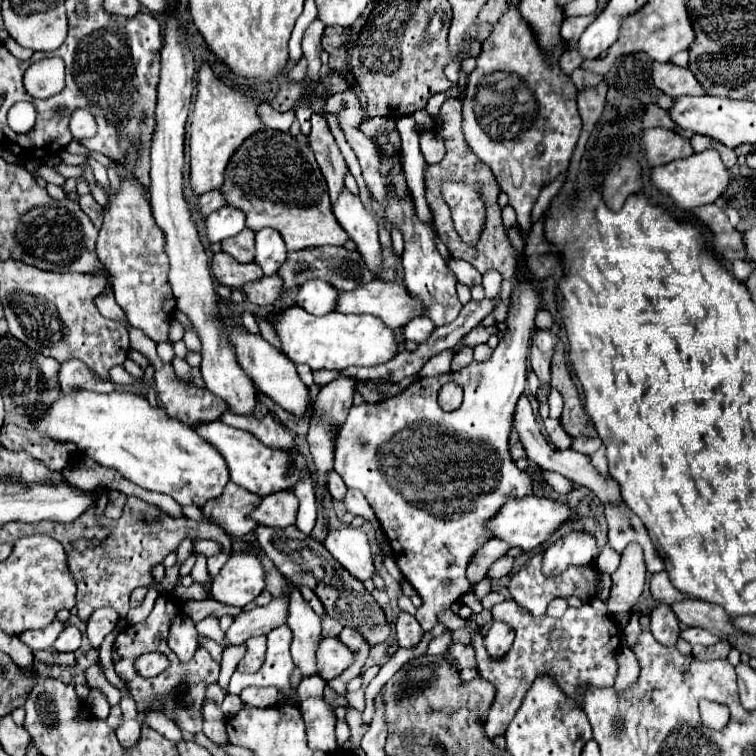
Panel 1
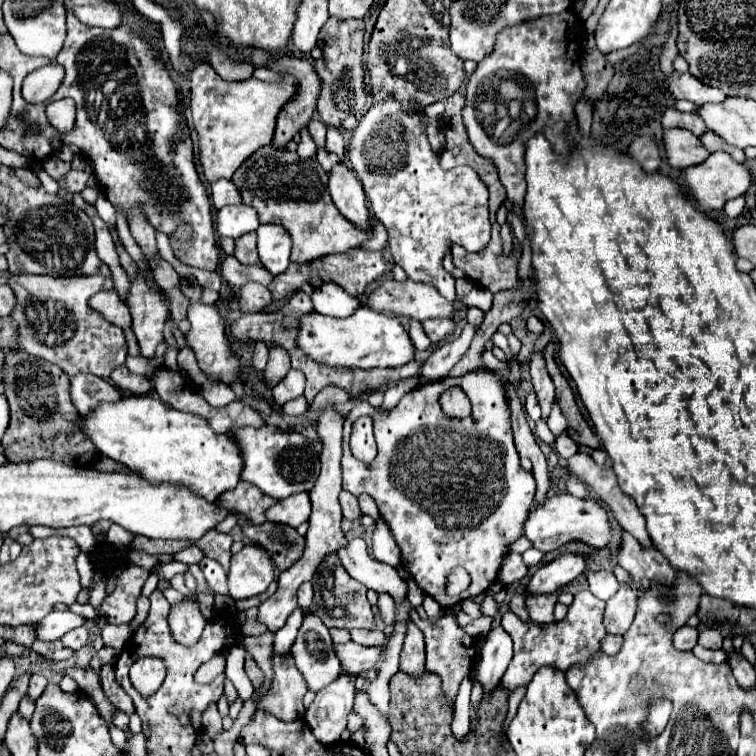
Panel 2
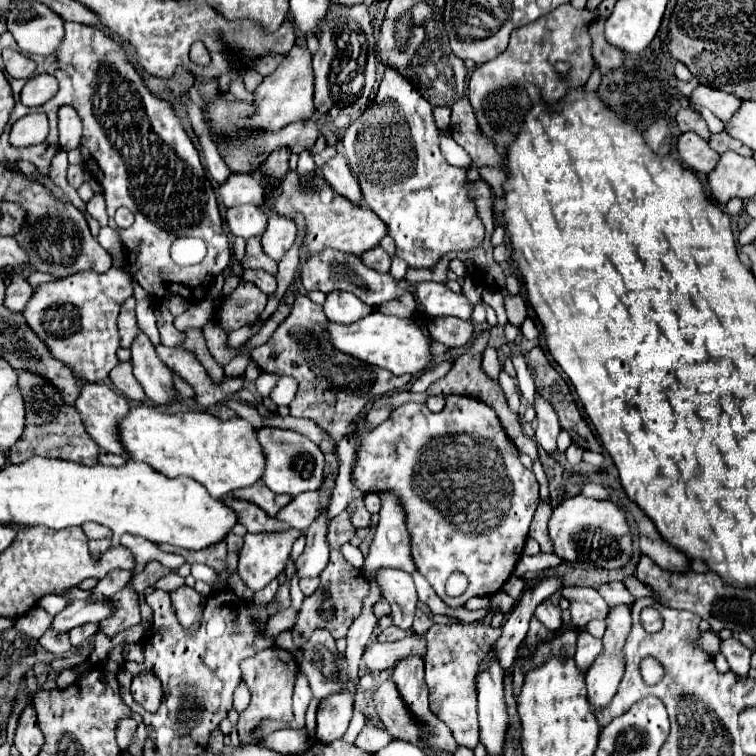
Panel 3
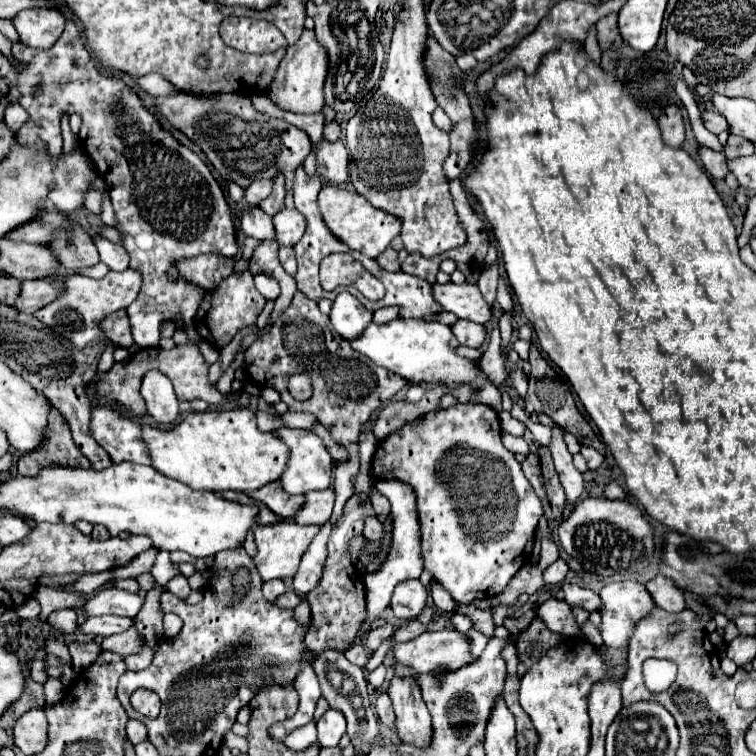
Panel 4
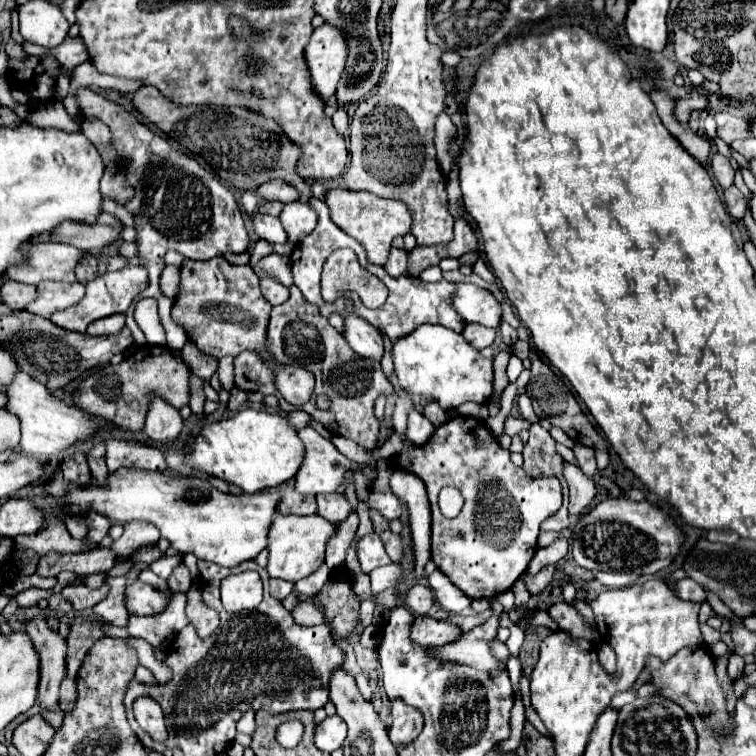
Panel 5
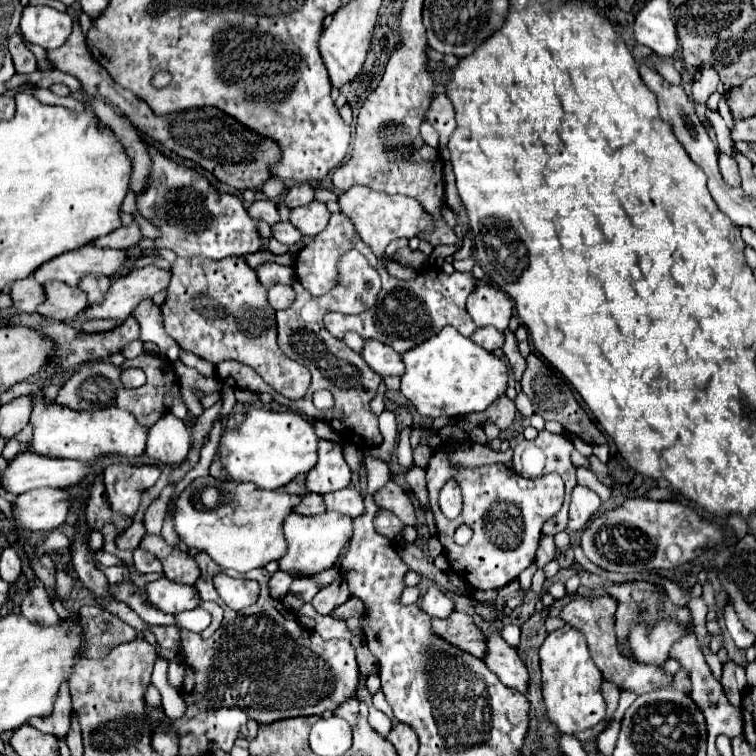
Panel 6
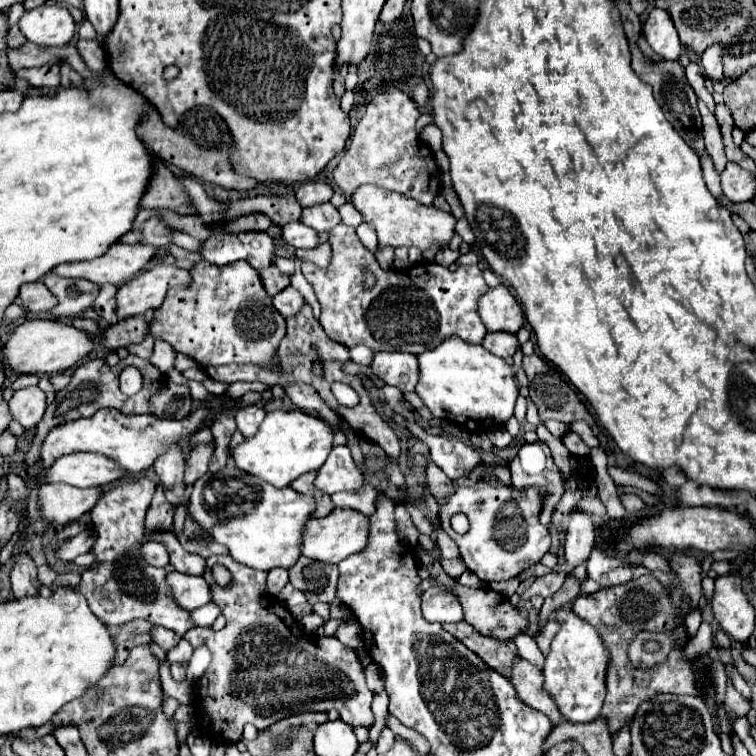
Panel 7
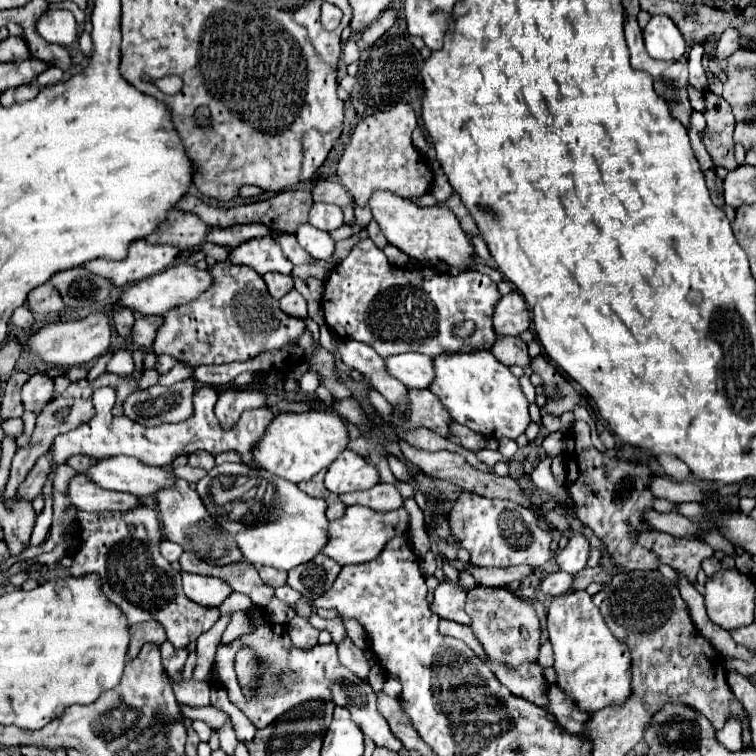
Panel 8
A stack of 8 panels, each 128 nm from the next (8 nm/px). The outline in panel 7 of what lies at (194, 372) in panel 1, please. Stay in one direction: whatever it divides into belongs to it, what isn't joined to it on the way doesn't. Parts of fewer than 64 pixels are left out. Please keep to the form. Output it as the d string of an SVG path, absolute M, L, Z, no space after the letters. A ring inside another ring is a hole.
M172 446L166 450L166 454L158 456L154 470L160 478L160 484L164 488L166 500L178 508L180 504L184 504L188 508L188 500L182 500L184 496L184 452L180 450L180 446Z

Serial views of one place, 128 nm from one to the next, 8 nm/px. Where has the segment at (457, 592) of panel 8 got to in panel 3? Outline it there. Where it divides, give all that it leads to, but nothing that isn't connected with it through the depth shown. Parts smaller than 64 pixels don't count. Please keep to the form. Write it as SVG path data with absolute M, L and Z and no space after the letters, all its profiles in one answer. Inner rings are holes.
M384 568L376 574L382 596L392 606L392 624L398 628L412 628L418 594L414 588L414 580L408 572Z

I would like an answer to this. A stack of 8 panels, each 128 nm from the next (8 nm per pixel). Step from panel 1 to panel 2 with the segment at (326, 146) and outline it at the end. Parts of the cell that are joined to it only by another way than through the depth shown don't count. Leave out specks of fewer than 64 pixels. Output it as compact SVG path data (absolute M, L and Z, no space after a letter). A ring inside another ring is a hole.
M310 120L308 124L308 132L312 136L312 140L316 142L318 150L324 150L324 138L326 138L326 126L320 120Z

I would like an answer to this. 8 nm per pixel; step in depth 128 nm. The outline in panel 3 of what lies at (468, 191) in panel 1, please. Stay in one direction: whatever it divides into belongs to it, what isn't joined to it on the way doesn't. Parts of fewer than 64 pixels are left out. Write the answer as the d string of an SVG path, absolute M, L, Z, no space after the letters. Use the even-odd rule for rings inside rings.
M386 68L372 104L344 130L342 150L358 178L368 208L386 222L390 236L396 242L398 258L414 268L432 268L452 250L468 250L482 244L484 224L476 214L474 202L468 198L466 168L456 168L446 162L440 152L440 130L432 118L432 104L422 98L412 82L398 74L396 68Z

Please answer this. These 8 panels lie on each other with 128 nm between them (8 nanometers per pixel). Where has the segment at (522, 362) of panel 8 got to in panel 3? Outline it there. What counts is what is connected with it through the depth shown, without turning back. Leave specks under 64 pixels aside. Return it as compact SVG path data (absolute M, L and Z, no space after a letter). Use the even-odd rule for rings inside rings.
M434 318L428 324L428 330L436 342L446 344L448 348L458 348L470 342L474 334L474 324L468 320L466 322L458 320L458 318Z

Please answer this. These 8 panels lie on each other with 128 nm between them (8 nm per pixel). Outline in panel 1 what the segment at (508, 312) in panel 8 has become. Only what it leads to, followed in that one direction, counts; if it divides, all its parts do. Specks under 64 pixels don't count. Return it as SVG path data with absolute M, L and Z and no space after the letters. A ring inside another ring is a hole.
M372 280L360 288L356 288L354 292L342 292L338 296L338 312L346 312L346 314L372 314L384 320L384 324L388 328L402 328L406 326L412 318L422 316L422 308L424 304L420 300L414 300L408 292L408 288L400 282L388 282L388 280Z

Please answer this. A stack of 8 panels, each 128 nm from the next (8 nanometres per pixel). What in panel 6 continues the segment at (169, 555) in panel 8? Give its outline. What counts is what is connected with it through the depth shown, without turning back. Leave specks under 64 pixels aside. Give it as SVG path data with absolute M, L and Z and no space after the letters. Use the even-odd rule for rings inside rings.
M136 548L136 550L133 551L133 562L136 570L138 570L140 574L162 572L160 560L158 560L152 552L146 552L146 550L142 550L142 548Z

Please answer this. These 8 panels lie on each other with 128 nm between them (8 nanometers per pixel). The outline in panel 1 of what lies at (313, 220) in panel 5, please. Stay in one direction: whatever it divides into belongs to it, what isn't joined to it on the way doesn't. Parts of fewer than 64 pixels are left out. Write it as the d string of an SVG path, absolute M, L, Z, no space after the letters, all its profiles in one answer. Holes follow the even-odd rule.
M262 228L256 232L256 264L264 270L266 276L278 272L286 260L286 246L278 230Z

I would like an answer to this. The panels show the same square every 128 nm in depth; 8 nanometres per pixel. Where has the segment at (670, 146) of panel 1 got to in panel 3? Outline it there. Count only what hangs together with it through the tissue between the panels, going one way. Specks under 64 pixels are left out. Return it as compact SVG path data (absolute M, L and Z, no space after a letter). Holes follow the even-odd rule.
M684 132L678 140L678 152L682 162L696 170L696 172L712 172L720 160L720 154L714 152L706 140L702 140L698 134L694 132Z

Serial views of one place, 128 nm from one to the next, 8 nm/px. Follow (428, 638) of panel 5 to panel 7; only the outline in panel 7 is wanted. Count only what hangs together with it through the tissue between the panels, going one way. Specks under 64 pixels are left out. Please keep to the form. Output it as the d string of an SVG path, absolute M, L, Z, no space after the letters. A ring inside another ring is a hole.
M466 620L454 622L454 624L444 624L444 628L452 636L456 636L462 644L466 644L470 650L474 650L486 664L490 664L490 668L494 668L496 672L502 672L502 676L510 678L510 660L514 660L514 656L520 656L514 644L504 644L504 642L492 640L488 636L482 636Z

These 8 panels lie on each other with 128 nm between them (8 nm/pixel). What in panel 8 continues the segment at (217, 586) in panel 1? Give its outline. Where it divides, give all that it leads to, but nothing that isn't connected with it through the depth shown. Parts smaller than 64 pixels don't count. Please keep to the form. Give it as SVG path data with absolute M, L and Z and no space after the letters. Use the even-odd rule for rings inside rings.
M348 506L344 518L330 522L330 540L328 546L324 548L324 554L334 558L338 564L362 564L374 560L382 548L394 538L396 534L402 536L408 532L410 526L410 516L404 508L392 510L392 512L374 512L372 508L366 506Z

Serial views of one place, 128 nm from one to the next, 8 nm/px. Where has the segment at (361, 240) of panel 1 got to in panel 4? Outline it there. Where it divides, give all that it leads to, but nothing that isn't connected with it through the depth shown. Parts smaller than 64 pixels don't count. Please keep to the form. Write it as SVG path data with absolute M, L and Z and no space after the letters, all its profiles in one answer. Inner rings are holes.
M322 138L318 146L312 144L316 154L316 174L326 178L330 184L346 184L348 182L348 150L342 140L328 142Z

